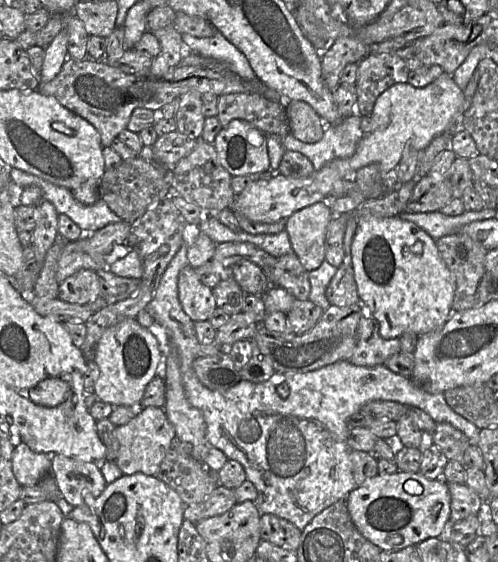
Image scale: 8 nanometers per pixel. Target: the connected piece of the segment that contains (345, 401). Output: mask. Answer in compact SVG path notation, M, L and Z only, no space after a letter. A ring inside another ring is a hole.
M183 244L164 271L146 308L157 327L169 337L179 358L185 395L189 403L203 414L208 444L244 467L247 480L257 489L254 503L261 515L276 515L303 530L317 514L345 499L357 487L347 443L350 430L347 422L369 401L395 401L419 408L436 424L449 423L463 432L471 445L477 443L480 429L454 412L446 403L444 393L426 392L410 378L392 372L384 365L365 367L340 360L305 373L275 372L262 383L241 379L227 390L206 388L193 369L200 346L194 331L195 322L185 313L178 297L178 276L188 266L187 246ZM284 382L290 390L285 399L276 391L276 387Z

